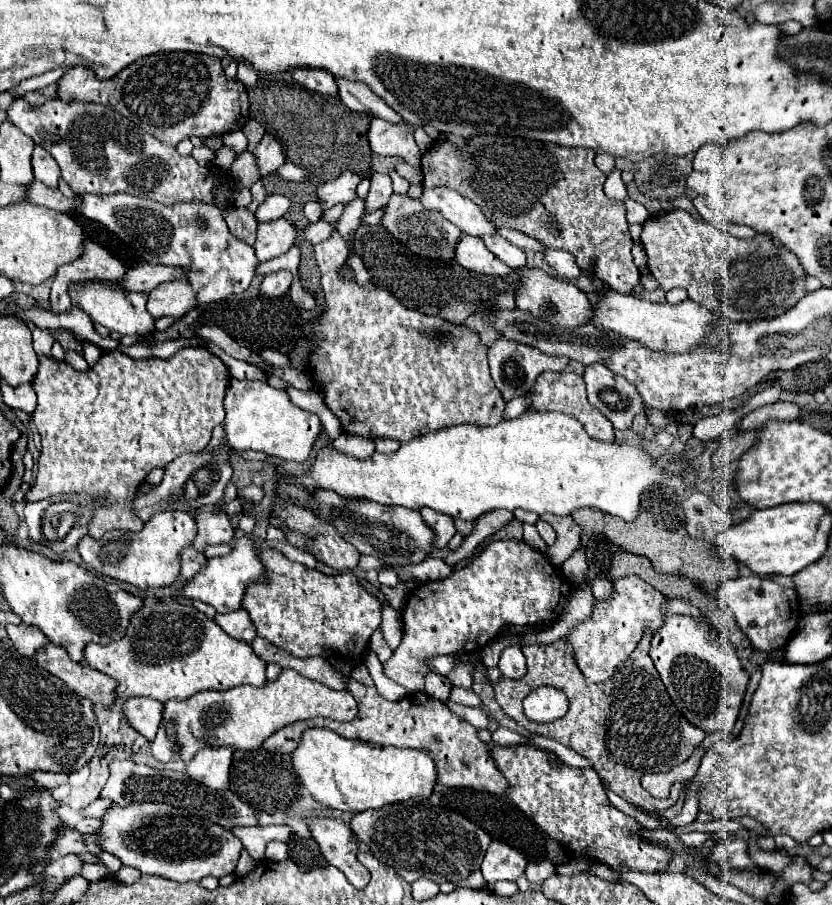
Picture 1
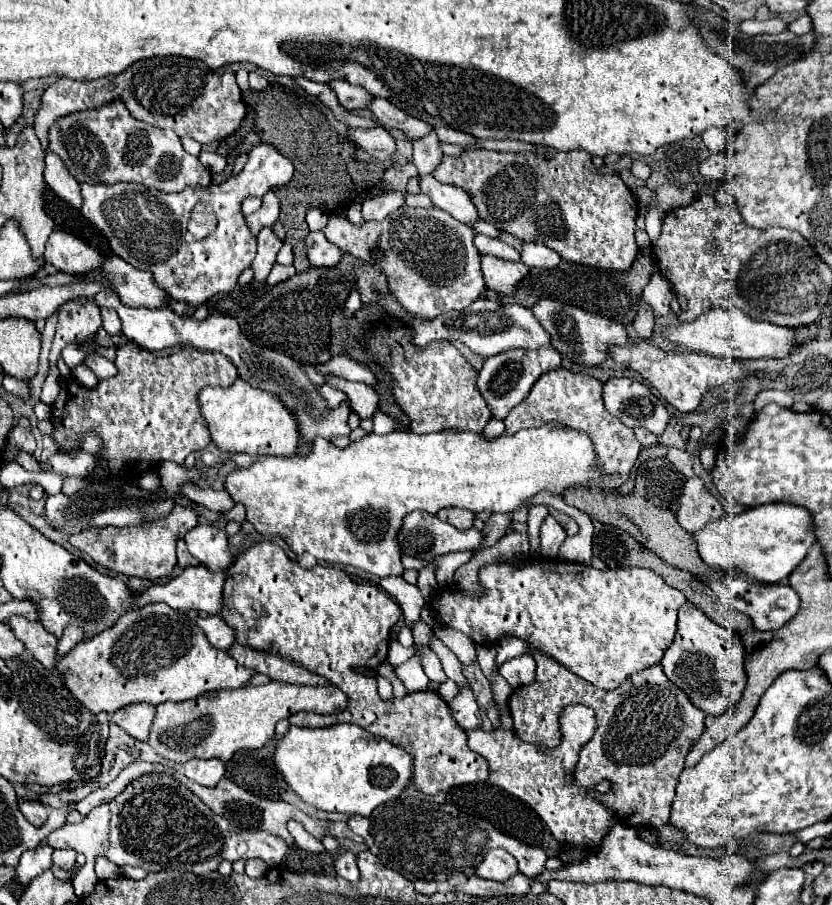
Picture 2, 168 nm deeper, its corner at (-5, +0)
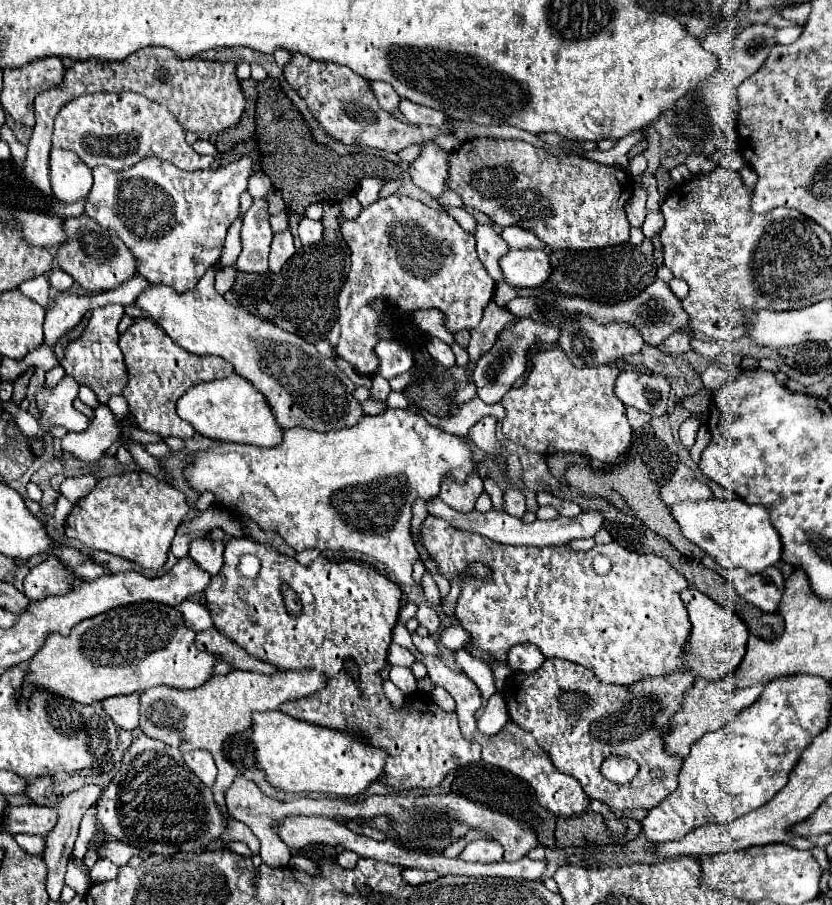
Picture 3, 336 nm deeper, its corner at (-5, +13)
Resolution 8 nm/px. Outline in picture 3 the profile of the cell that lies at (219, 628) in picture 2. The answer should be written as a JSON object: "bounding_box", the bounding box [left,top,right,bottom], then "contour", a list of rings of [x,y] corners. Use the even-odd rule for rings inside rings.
{"bounding_box":[178,601,214,633],"contour":[[[184,601],[182,605],[178,605],[178,609],[182,611],[186,625],[190,629],[194,629],[196,633],[214,627],[212,625],[212,615],[210,615],[210,611],[202,603],[198,603],[198,601]]]}

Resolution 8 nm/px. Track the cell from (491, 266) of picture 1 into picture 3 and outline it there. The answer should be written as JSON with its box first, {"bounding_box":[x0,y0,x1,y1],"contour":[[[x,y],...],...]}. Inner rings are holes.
{"bounding_box":[500,249,550,287],"contour":[[[512,249],[500,259],[500,269],[510,287],[538,287],[550,275],[550,259],[546,251]]]}

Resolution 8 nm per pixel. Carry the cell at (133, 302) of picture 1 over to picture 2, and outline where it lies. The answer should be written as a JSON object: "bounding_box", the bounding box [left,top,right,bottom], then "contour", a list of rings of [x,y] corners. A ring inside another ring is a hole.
{"bounding_box":[98,290,350,442],"contour":[[[112,290],[98,292],[98,306],[102,308],[114,308],[122,320],[122,332],[136,344],[140,344],[146,350],[164,350],[174,346],[192,346],[202,352],[222,352],[232,360],[232,364],[238,370],[238,376],[252,384],[254,388],[260,388],[264,392],[270,392],[282,400],[282,404],[292,412],[292,416],[298,422],[298,432],[302,442],[312,442],[314,438],[322,436],[324,440],[332,440],[336,436],[348,436],[348,416],[350,408],[346,404],[338,408],[330,408],[322,394],[318,392],[318,386],[306,376],[302,370],[302,364],[294,358],[280,354],[270,348],[262,348],[248,340],[242,332],[238,322],[232,316],[210,316],[206,320],[196,318],[182,318],[174,314],[170,308],[130,308],[124,306],[118,296]]]}

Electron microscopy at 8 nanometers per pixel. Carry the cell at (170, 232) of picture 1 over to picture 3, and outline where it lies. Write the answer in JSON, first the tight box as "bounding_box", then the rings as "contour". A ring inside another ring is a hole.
{"bounding_box":[84,155,264,293],"contour":[[[242,155],[222,169],[194,173],[180,171],[174,165],[154,157],[142,159],[134,167],[128,167],[124,171],[96,167],[92,171],[94,185],[88,195],[84,213],[104,229],[114,231],[114,235],[118,235],[126,243],[126,247],[138,261],[138,275],[146,277],[152,283],[162,283],[174,287],[178,293],[184,293],[196,287],[198,279],[208,271],[210,265],[220,261],[226,233],[234,219],[240,215],[240,193],[246,191],[248,181],[254,173],[264,173],[260,155]]]}

